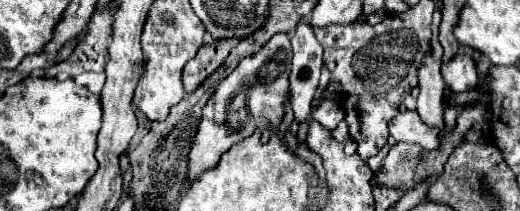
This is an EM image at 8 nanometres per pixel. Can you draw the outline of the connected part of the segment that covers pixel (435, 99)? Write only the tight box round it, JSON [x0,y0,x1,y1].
[418,55,446,131]

